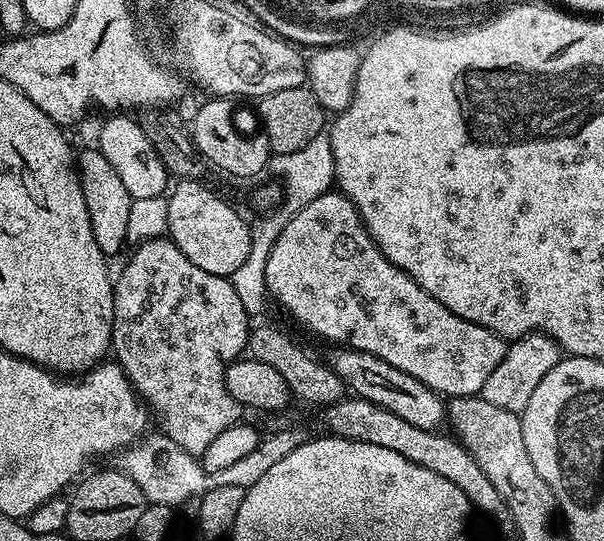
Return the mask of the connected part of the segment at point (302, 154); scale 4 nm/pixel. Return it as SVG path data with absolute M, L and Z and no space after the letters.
M322 133L311 137L311 141L307 141L307 145L303 145L303 149L295 149L295 153L273 155L270 158L268 170L273 171L272 178L281 185L283 202L279 209L261 217L257 227L255 223L251 253L247 257L247 261L243 261L243 265L239 265L239 269L235 269L235 273L231 277L235 285L235 293L239 293L239 297L243 301L243 309L247 309L250 317L257 317L265 311L265 299L267 300L269 295L267 257L271 257L271 245L275 245L275 237L279 237L286 218L294 215L299 209L303 209L303 205L307 205L307 201L315 201L315 197L330 191L334 184L334 154L331 153L329 135Z

